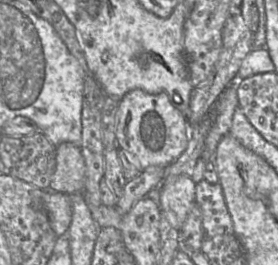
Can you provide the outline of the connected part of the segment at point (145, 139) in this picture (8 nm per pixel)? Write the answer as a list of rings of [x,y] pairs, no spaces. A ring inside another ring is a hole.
[[[142,89],[126,93],[118,103],[116,139],[141,169],[149,166],[166,167],[186,149],[190,127],[184,115],[165,92],[150,94]]]

